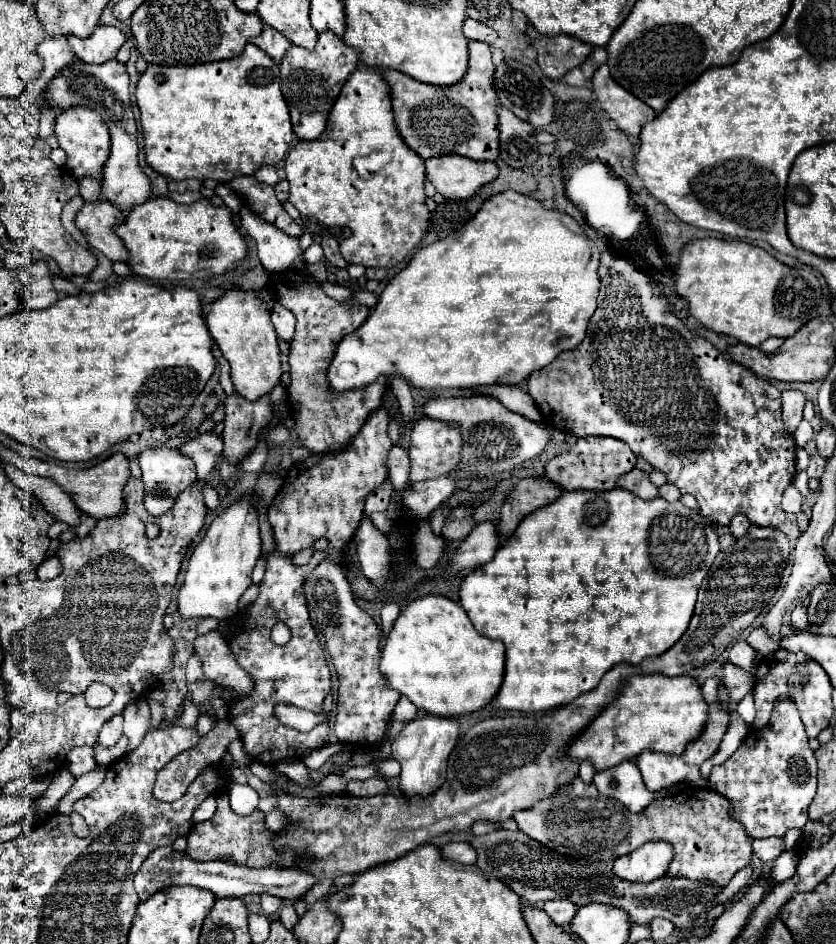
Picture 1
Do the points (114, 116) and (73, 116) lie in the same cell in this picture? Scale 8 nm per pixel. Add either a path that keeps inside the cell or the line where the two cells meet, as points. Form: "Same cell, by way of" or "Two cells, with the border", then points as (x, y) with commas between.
Two cells, with the border (59, 112), (69, 108), (69, 106), (83, 105), (100, 113), (104, 118), (111, 133), (112, 143), (111, 153), (103, 166), (100, 179)

